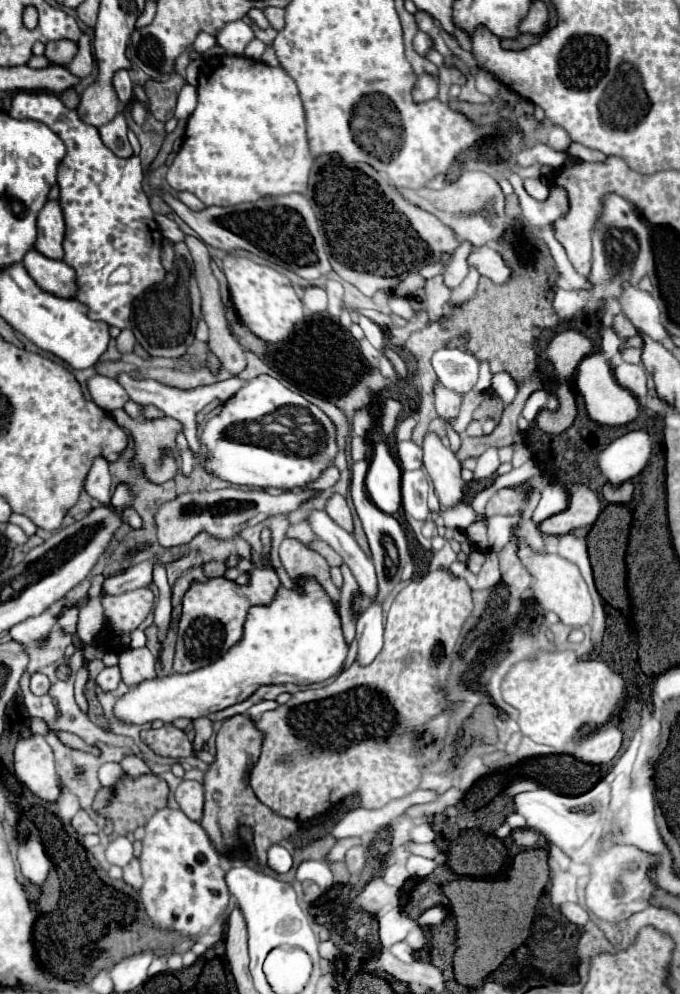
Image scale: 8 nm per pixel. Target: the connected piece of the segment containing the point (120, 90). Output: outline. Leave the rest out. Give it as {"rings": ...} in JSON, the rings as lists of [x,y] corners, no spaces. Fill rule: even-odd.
{"rings":[[[127,70],[115,72],[115,76],[113,76],[113,88],[115,88],[119,100],[129,102],[133,98],[133,82],[131,82]]]}

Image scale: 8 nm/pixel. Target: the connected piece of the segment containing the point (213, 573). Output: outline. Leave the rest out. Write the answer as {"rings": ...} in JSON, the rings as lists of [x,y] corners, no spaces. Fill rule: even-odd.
{"rings":[[[207,562],[203,566],[203,570],[205,570],[205,576],[217,578],[217,576],[223,576],[227,572],[227,564],[225,562]]]}

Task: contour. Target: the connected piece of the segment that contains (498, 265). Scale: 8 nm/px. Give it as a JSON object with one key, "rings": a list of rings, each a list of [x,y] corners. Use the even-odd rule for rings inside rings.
{"rings":[[[473,246],[467,256],[467,264],[477,268],[477,272],[481,276],[485,276],[497,284],[501,284],[509,278],[509,268],[505,266],[505,262],[497,254],[497,250],[491,250],[487,246]]]}

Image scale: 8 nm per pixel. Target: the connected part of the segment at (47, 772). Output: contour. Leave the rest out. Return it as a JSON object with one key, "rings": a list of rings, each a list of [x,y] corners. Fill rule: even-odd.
{"rings":[[[43,736],[19,738],[15,744],[15,774],[39,798],[55,802],[59,798],[53,750]]]}

